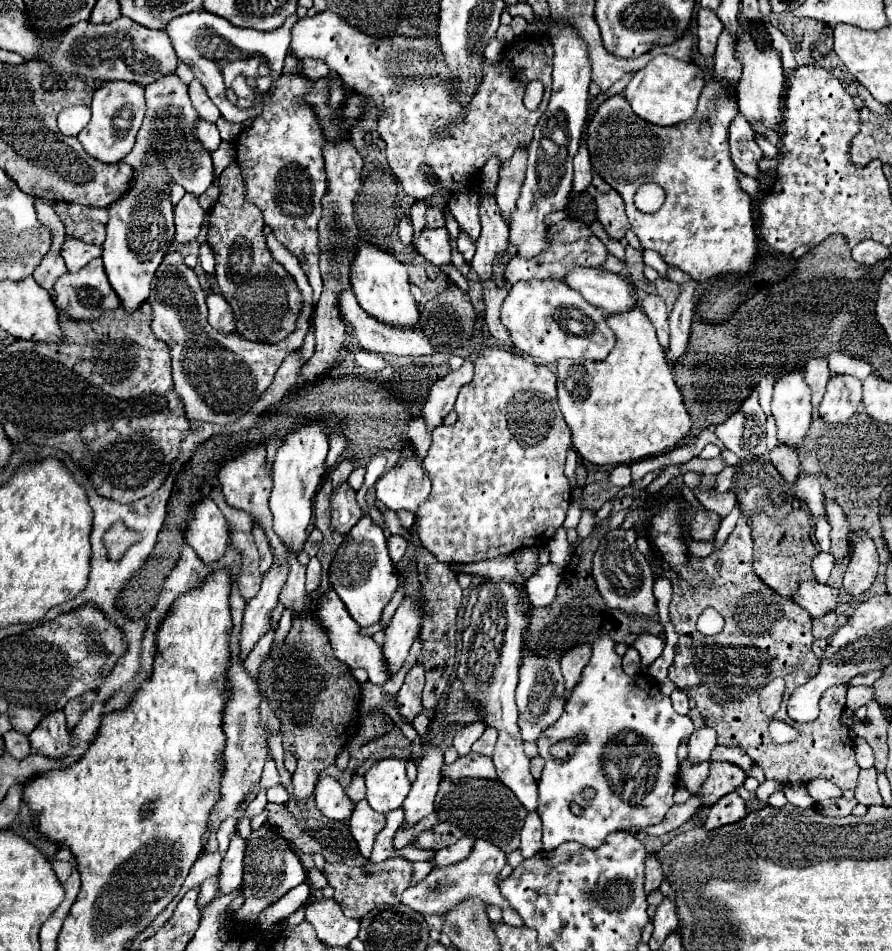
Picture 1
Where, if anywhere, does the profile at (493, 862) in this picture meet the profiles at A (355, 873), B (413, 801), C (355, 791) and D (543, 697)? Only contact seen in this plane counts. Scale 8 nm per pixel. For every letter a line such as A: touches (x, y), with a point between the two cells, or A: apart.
A: touches (402, 893)
B: apart
C: apart
D: apart

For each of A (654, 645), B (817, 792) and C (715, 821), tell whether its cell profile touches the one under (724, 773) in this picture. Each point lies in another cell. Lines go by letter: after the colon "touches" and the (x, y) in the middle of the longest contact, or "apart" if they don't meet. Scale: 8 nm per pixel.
A: apart
B: apart
C: touches (721, 797)

